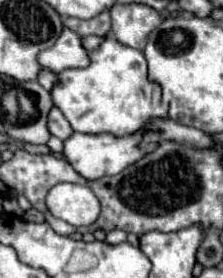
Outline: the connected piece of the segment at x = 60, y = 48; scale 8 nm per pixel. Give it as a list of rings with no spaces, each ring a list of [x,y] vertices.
[[[65,27],[61,37],[55,41],[55,45],[39,53],[39,63],[55,73],[73,67],[87,67],[89,53],[83,47],[83,37],[71,31],[69,27]]]

